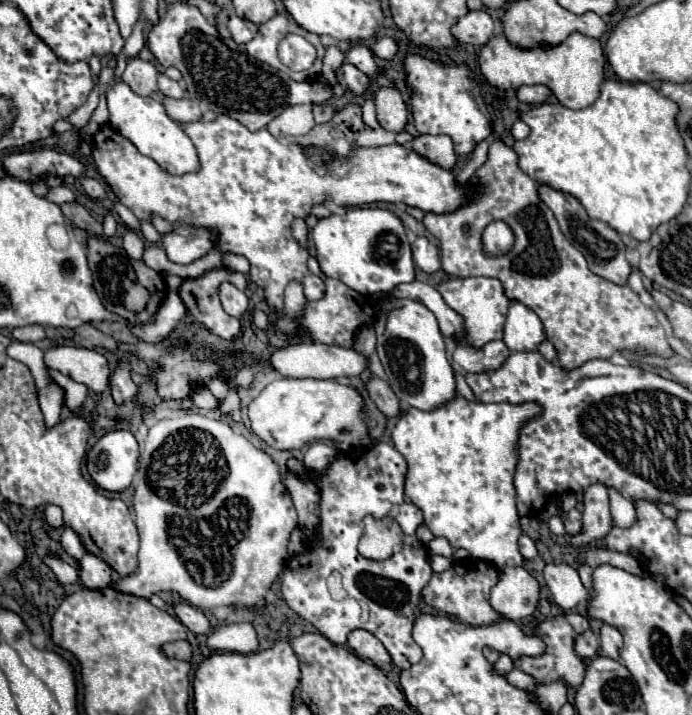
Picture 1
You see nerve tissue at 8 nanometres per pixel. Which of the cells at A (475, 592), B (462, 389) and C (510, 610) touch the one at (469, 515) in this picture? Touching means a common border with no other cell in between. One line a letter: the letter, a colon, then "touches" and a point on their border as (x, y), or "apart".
A: touches (486, 561)
B: touches (465, 397)
C: touches (510, 566)

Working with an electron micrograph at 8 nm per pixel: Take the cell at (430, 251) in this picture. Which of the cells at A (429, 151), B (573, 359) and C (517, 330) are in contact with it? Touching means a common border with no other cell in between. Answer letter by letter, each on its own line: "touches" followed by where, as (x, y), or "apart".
A: apart
B: touches (439, 257)
C: apart

